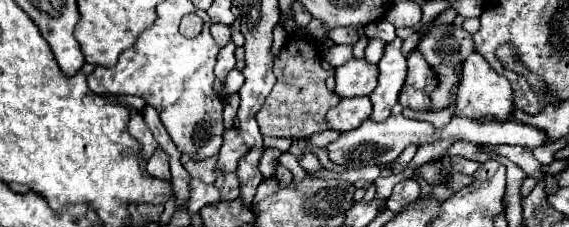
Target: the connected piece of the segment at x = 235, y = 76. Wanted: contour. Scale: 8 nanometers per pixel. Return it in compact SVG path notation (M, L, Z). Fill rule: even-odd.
M231 70L231 72L227 74L227 80L223 82L223 86L225 86L225 94L229 96L229 94L237 92L237 90L241 88L241 84L243 84L243 74L241 74L239 70Z

